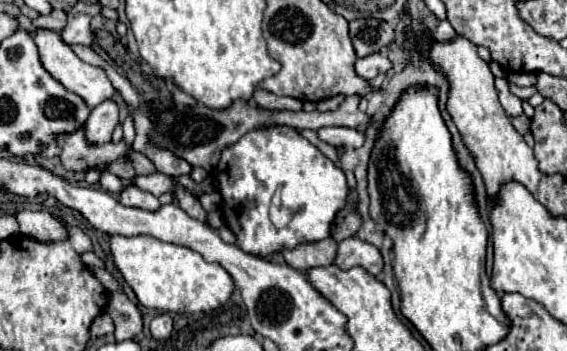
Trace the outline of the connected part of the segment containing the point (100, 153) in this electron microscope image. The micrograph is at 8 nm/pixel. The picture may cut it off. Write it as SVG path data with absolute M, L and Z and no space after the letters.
M76 130L74 134L66 134L58 138L58 146L62 146L62 154L60 154L62 166L66 170L80 170L80 172L88 172L92 166L106 164L106 162L118 160L120 156L130 154L124 142L118 142L118 144L108 142L106 146L90 146L82 138L82 130Z

